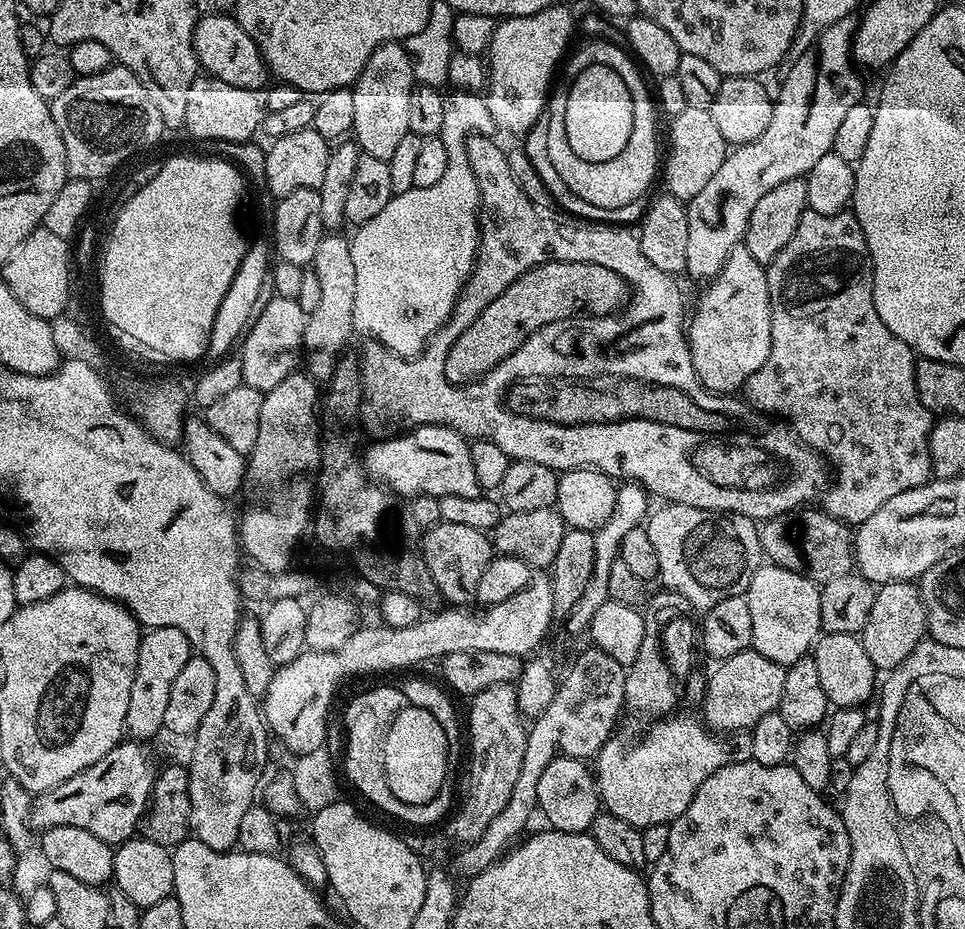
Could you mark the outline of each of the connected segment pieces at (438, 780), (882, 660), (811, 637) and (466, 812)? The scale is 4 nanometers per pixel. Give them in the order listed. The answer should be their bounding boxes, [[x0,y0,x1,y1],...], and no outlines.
[[384,706,449,803],[859,580,927,670],[746,562,822,666],[452,683,528,845]]

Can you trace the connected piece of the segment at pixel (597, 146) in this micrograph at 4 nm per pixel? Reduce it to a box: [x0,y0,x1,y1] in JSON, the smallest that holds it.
[565,64,634,162]

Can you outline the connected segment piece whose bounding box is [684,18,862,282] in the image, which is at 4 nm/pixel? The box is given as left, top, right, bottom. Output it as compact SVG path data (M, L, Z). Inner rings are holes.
M849 18L834 22L818 37L812 51L802 54L802 58L792 60L792 69L784 76L780 84L780 93L775 93L770 126L762 130L754 142L735 145L727 153L722 166L711 176L710 182L690 201L687 201L688 232L686 237L686 266L684 272L692 280L711 282L720 273L728 256L741 247L750 222L754 206L758 206L762 194L770 194L774 186L782 182L799 180L807 177L808 171L818 163L827 152L832 151L834 133L842 122L842 117L849 112L850 106L861 103L860 76L852 58L852 38L856 35L857 21Z

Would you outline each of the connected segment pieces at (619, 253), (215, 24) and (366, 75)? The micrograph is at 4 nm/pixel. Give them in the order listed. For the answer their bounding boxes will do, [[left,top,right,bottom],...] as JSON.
[[358,134,830,522],[192,14,270,90],[351,43,413,160]]

